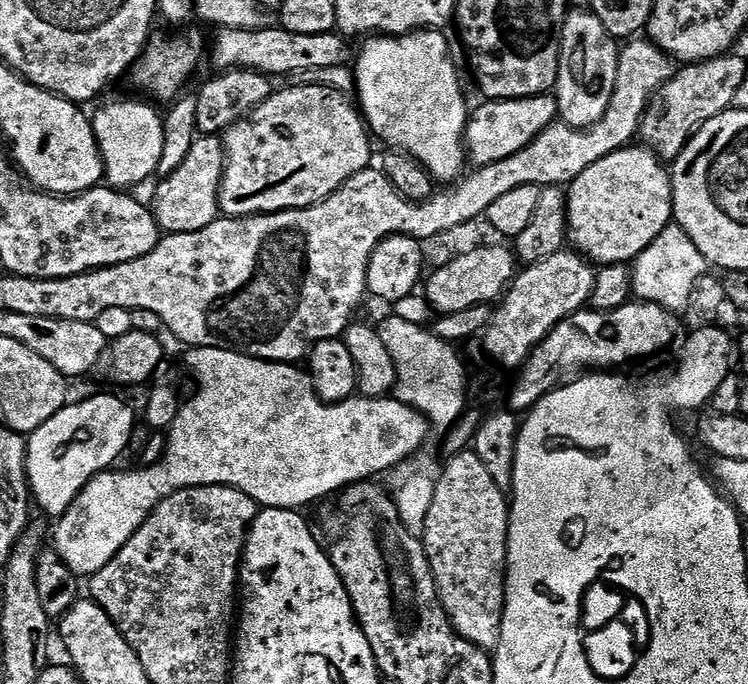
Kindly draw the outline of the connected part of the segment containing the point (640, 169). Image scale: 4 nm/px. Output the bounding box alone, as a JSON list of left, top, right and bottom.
[566,146,674,266]

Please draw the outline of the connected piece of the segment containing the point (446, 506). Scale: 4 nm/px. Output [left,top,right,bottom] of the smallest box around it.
[422,450,510,649]

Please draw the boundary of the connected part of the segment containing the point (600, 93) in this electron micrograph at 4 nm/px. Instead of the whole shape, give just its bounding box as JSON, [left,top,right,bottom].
[554,11,621,128]

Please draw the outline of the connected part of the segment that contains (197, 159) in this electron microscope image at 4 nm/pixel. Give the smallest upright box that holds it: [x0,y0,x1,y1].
[152,134,223,235]

